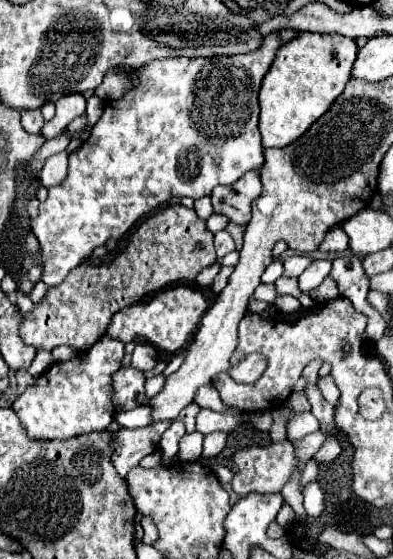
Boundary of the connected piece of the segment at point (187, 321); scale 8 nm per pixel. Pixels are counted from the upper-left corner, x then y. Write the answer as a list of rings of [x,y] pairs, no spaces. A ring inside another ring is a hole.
[[[186,284],[172,285],[156,293],[146,303],[136,303],[132,307],[126,307],[124,311],[118,311],[118,315],[112,317],[106,335],[112,335],[114,339],[120,339],[124,344],[134,341],[136,337],[144,337],[155,347],[175,353],[195,332],[206,309],[208,303],[199,289]]]

